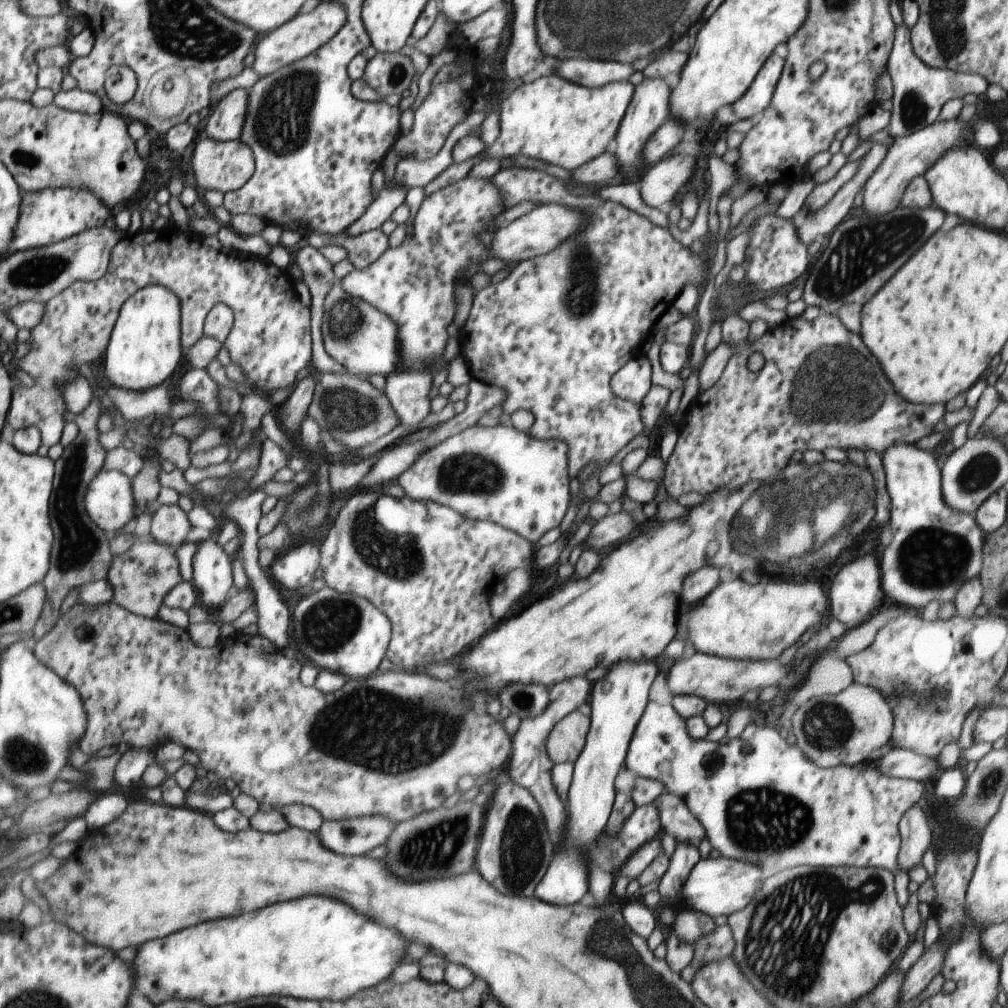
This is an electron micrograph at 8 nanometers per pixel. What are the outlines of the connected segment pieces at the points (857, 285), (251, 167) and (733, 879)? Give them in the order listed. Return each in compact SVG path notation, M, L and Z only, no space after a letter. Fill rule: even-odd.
M903 208L871 216L851 216L840 222L828 235L827 246L811 265L803 286L802 298L806 306L815 306L822 312L837 314L843 304L867 303L889 278L901 268L913 252L941 226L945 213L937 208Z
M202 135L193 152L192 168L199 187L205 188L206 191L221 190L227 194L249 183L255 174L255 154L251 146L247 146L242 139L217 141Z
M721 856L699 859L689 870L685 882L681 884L681 890L679 890L681 908L683 910L687 908L711 918L719 915L733 915L749 902L749 898L759 886L761 886L759 868L755 868L753 864L745 864L739 860Z

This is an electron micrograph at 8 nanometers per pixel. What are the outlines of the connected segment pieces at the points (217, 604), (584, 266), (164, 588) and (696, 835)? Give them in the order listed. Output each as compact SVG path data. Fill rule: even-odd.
M207 538L199 542L193 568L200 604L211 610L221 608L234 591L233 558L225 554L223 546Z
M520 168L498 170L489 177L489 182L495 184L495 188L499 188L499 198L503 200L505 209L521 202L521 200L527 200L527 202L539 205L559 204L559 206L567 206L567 208L577 208L585 216L583 228L577 234L573 234L567 240L563 240L563 244L559 244L559 248L553 248L549 254L535 256L535 258L522 260L510 266L507 278L503 278L496 285L490 284L485 286L485 288L481 288L472 298L469 314L467 314L467 319L458 334L457 340L459 354L465 362L466 368L470 371L467 377L505 390L507 396L503 398L503 402L500 404L501 410L505 414L510 415L517 410L531 412L533 423L527 433L531 438L543 441L563 440L567 444L567 468L571 470L571 478L576 478L577 474L581 472L581 468L585 468L591 462L602 464L606 459L613 458L623 446L627 446L628 442L631 442L635 436L641 434L643 426L642 422L639 422L639 408L635 406L635 402L621 400L619 396L615 396L611 392L610 380L619 368L631 358L634 358L635 354L639 354L639 352L629 352L629 350L639 350L641 348L641 342L645 340L645 336L651 332L651 328L655 326L659 316L667 308L671 308L675 296L679 294L683 286L695 286L699 291L702 290L706 279L703 278L703 262L689 248L683 248L679 242L675 242L669 236L667 228L653 226L653 230L651 230L651 222L647 218L631 212L631 209L623 208L623 205L616 202L603 200L598 196L575 196L573 191L566 189L566 183L544 171Z
M148 537L135 539L128 551L114 557L108 579L115 592L114 601L119 606L133 614L155 618L159 616L159 608L162 608L167 594L181 584L183 575L176 550Z
M662 792L653 801L655 808L661 813L664 832L672 836L675 844L687 842L697 848L705 838L705 830L697 819L691 816L681 796Z

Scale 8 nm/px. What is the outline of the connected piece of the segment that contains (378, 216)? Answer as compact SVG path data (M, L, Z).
M391 186L391 188L383 187L379 191L379 196L363 212L363 216L359 216L347 228L347 236L359 236L359 234L363 234L364 232L379 229L381 224L391 216L391 212L404 202L405 193L406 191L401 186Z

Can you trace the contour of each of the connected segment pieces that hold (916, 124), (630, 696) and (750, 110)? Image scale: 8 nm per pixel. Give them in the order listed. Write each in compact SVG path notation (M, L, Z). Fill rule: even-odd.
M905 25L897 26L897 30L894 31L894 44L891 44L887 60L887 73L892 82L890 98L892 108L889 123L885 128L893 138L913 134L935 122L937 114L941 112L941 107L948 100L961 99L965 94L979 96L988 86L985 78L977 74L961 74L961 72L929 68L923 62L919 62L912 50L909 32L910 29Z
M651 662L643 664L615 664L609 668L605 678L595 682L595 696L591 696L590 728L585 746L573 763L569 794L565 802L567 820L563 826L563 836L552 851L551 864L535 886L535 898L547 904L575 904L587 892L587 862L589 850L595 850L597 836L604 832L615 798L615 774L625 764L627 748L631 736L646 708L649 684L657 670Z
M771 54L770 58L763 63L761 70L755 75L745 94L731 106L731 110L737 118L755 116L763 108L770 106L771 96L774 96L775 87L782 76L781 66L785 66L783 59L777 54Z

